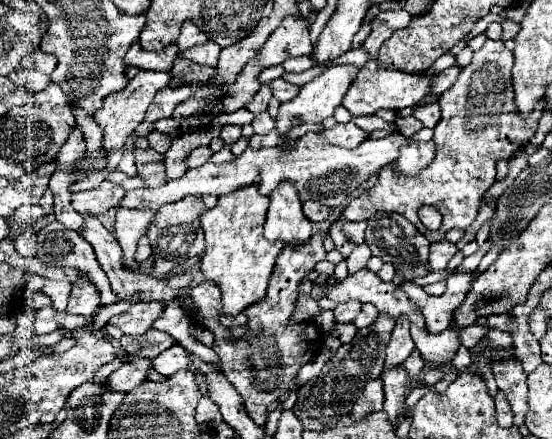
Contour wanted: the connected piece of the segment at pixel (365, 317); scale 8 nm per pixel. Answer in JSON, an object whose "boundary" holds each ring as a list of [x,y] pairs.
{"boundary":[[[363,304],[363,310],[359,312],[359,316],[355,318],[353,324],[355,324],[357,328],[365,328],[365,326],[369,326],[369,324],[377,318],[377,314],[379,314],[379,312],[377,312],[377,308],[375,308],[373,304]]]}

